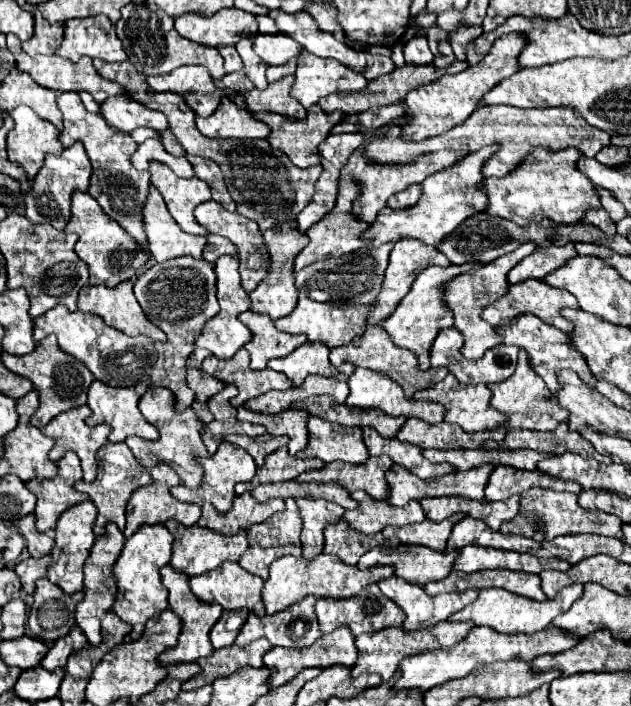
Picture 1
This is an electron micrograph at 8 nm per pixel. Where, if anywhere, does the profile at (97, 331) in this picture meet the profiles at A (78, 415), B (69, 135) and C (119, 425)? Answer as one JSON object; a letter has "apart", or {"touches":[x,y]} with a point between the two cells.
{"A":"apart","B":"apart","C":{"touches":[118,386]}}

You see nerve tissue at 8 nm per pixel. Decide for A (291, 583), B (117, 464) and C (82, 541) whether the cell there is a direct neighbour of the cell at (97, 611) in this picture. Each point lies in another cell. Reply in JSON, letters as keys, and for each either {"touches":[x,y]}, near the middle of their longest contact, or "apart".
{"A":"apart","B":{"touches":[105,527]},"C":{"touches":[84,564]}}

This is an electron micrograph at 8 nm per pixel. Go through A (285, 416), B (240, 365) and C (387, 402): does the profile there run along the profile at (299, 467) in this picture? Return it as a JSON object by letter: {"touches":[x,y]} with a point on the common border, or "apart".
{"A":{"touches":[289,453]},"B":"apart","C":"apart"}

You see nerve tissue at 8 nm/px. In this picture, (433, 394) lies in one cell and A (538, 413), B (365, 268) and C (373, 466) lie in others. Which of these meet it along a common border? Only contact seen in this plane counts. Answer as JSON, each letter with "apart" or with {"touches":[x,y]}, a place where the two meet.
{"A":{"touches":[493,407]},"B":"apart","C":"apart"}

